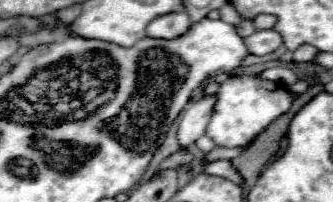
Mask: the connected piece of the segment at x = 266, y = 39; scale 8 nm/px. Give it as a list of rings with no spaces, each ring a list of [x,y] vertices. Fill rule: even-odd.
[[[257,31],[249,37],[243,39],[245,45],[247,45],[247,51],[251,55],[267,55],[267,53],[273,53],[283,41],[281,41],[281,35],[277,31]]]

